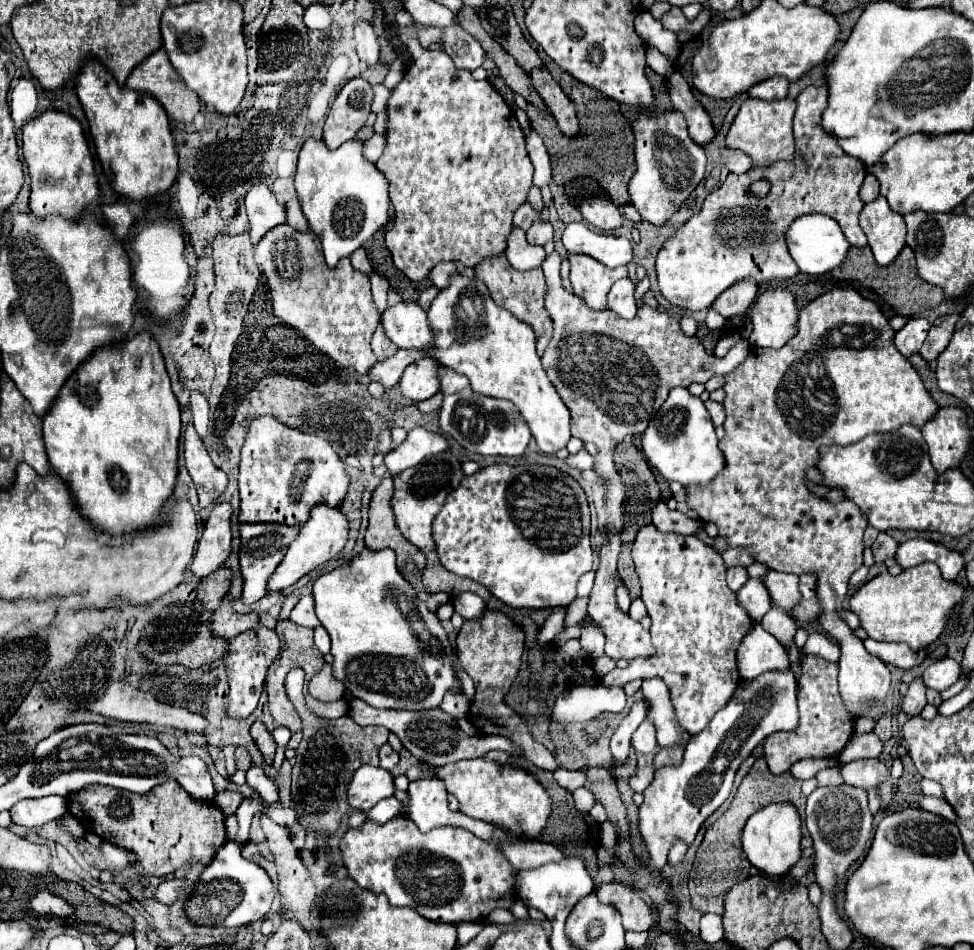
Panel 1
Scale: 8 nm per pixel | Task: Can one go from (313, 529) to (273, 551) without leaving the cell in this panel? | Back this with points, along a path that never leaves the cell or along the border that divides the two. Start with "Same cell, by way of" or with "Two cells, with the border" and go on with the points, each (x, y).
Two cells, with the border (266, 594), (267, 581), (283, 560), (290, 544), (299, 534), (300, 528)

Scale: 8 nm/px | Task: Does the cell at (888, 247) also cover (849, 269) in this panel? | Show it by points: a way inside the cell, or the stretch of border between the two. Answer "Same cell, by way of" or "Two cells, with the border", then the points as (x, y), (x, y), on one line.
Two cells, with the border (868, 246), (871, 248), (874, 260), (879, 265), (882, 266), (887, 266), (889, 265), (889, 263), (892, 263), (900, 255), (900, 252), (906, 246)

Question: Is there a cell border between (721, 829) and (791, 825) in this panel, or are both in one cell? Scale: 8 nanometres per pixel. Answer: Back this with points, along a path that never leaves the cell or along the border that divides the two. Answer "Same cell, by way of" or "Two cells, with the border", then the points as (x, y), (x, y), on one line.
Two cells, with the border (752, 866), (747, 857), (745, 857), (741, 847), (741, 833), (747, 819), (753, 813), (773, 803), (789, 802), (797, 808), (803, 821)

